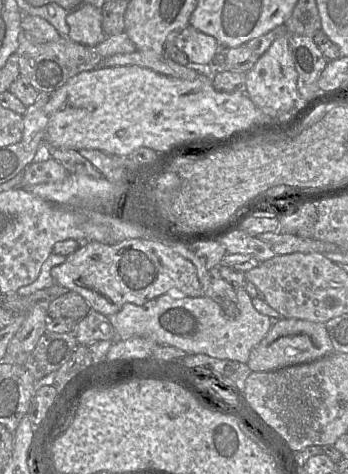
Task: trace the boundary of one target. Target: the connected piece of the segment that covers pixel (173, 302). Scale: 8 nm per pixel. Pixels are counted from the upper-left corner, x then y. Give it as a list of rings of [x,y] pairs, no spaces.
[[[236,291],[239,317],[226,318],[223,305],[233,303],[217,296],[220,303],[207,296],[188,297],[181,293],[164,294],[144,305],[131,303],[108,316],[120,340],[131,337],[150,339],[159,345],[169,345],[187,354],[205,354],[217,359],[234,360],[247,364],[251,350],[258,345],[272,328],[270,317],[259,313],[252,305],[252,299],[245,291]]]

